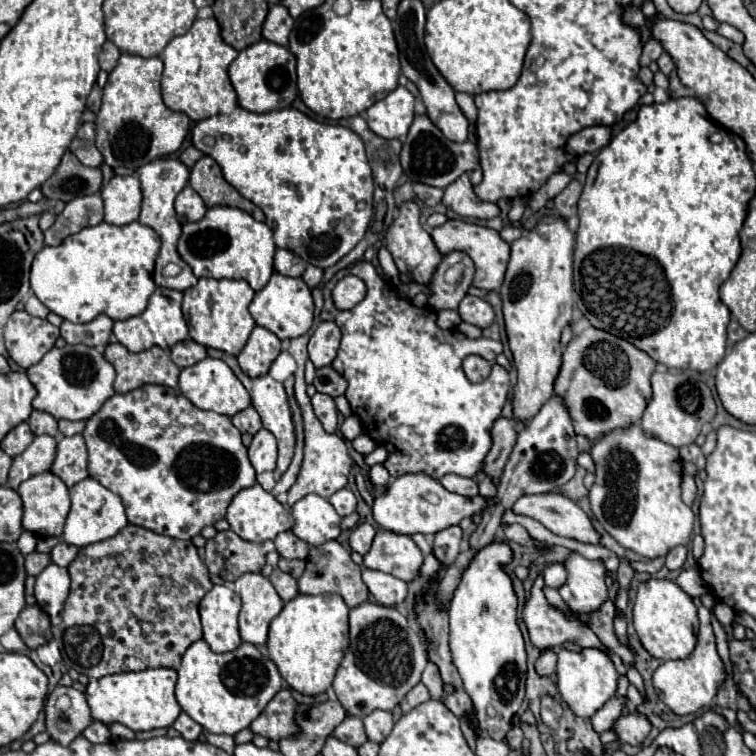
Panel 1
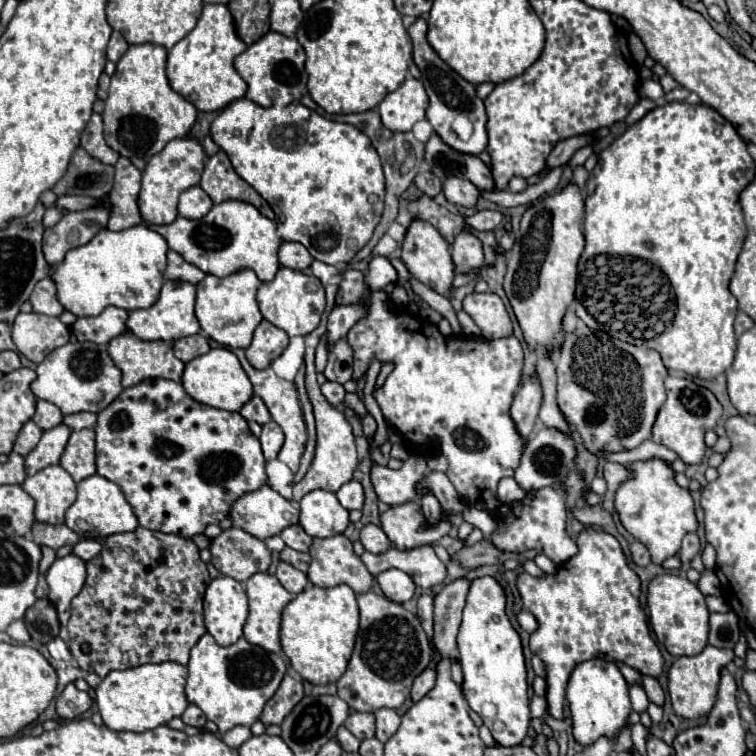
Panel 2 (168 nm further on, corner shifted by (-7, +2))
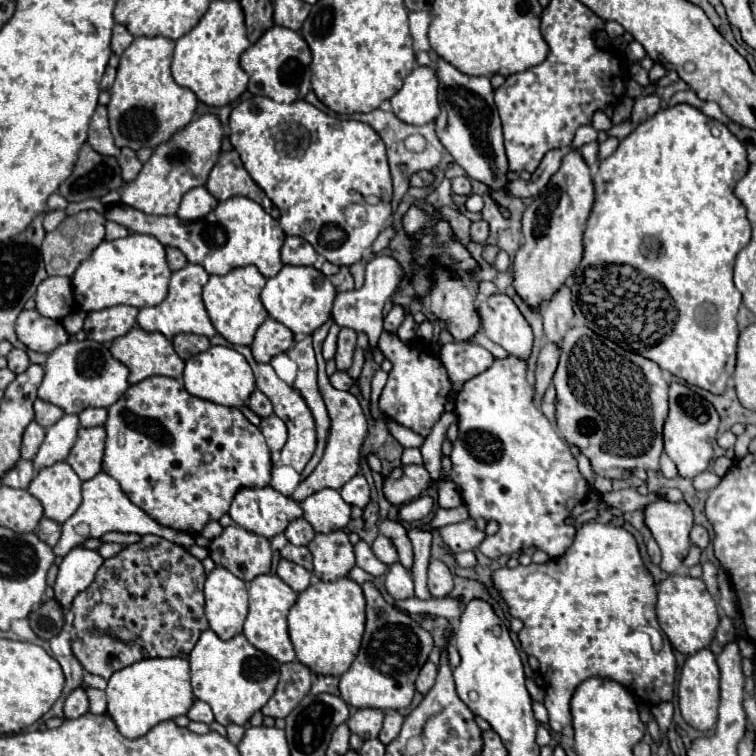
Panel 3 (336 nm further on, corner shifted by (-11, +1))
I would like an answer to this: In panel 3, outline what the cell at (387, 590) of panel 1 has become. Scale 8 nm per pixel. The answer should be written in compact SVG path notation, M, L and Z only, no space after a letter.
M394 563L390 567L390 571L386 573L386 579L384 579L384 585L394 601L414 597L414 583L410 577L410 571L406 567L402 567L402 563Z

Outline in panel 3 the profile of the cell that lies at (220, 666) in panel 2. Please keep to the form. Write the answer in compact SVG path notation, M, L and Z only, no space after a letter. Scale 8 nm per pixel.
M208 629L198 639L188 661L192 671L194 697L208 703L214 711L216 721L224 727L230 723L246 725L252 715L260 711L274 695L280 679L280 663L274 657L252 647L244 635L238 635L230 641L220 641L216 633Z

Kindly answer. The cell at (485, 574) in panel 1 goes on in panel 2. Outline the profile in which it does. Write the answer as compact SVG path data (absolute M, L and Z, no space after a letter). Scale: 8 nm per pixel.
M490 576L476 578L464 606L464 616L458 632L460 666L464 672L462 694L468 706L480 714L490 728L494 740L502 746L518 746L528 734L530 708L528 708L528 682L522 642L512 628L506 612L506 596L498 582Z

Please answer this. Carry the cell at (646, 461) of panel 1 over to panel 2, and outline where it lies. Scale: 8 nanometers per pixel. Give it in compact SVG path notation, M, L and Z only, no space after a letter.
M664 460L632 462L626 464L632 470L632 478L616 490L616 510L624 528L640 540L652 554L654 564L662 564L666 558L676 556L684 534L696 532L696 514L694 502L686 488L680 488L674 480L674 472Z

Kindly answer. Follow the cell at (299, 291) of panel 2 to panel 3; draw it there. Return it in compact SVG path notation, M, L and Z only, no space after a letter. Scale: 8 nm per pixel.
M284 265L276 277L270 277L266 281L266 287L260 293L262 305L266 307L272 319L286 325L292 333L304 335L314 333L322 323L326 323L326 319L330 317L334 297L336 291L322 271L314 267L294 267L294 265Z

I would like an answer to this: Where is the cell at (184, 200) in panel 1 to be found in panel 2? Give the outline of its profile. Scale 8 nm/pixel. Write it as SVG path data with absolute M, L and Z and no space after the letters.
M192 186L180 194L178 214L184 218L190 218L190 220L198 220L210 212L212 204L214 202L210 200L210 196L200 186Z

